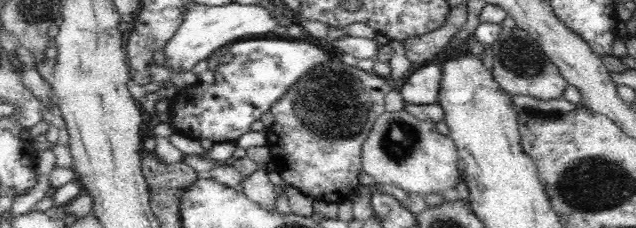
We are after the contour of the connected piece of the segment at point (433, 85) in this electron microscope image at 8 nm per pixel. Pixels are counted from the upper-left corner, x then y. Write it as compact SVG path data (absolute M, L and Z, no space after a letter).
M428 62L416 68L402 86L403 103L416 106L439 104L441 80L441 64Z

